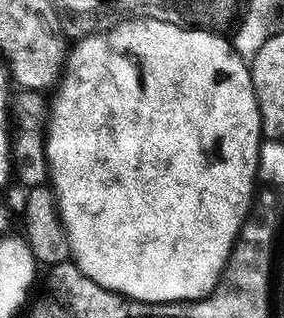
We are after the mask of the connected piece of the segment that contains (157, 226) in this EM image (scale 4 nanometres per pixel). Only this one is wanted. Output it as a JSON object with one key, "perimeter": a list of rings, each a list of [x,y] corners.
{"perimeter":[[[137,16],[127,17],[126,22],[118,22],[111,28],[107,34],[103,32],[91,32],[84,38],[77,39],[73,43],[74,46],[69,47],[68,53],[64,58],[64,69],[61,71],[60,77],[57,79],[56,85],[53,87],[54,99],[48,102],[48,117],[46,122],[46,130],[44,129],[44,155],[46,159],[46,173],[48,175],[49,189],[54,191],[54,204],[58,210],[58,219],[62,222],[62,231],[66,236],[66,249],[69,257],[72,259],[79,272],[88,278],[90,282],[96,283],[98,286],[123,294],[125,298],[135,298],[137,302],[196,302],[199,298],[204,298],[214,290],[214,285],[220,280],[223,268],[230,259],[230,253],[235,242],[238,241],[238,233],[242,231],[242,223],[247,221],[246,214],[252,210],[252,203],[255,201],[254,182],[258,175],[258,147],[264,141],[262,132],[262,117],[258,112],[258,101],[256,100],[256,92],[252,88],[252,78],[250,76],[250,68],[248,62],[240,57],[231,39],[223,36],[218,32],[208,30],[195,30],[188,26],[177,26],[171,22],[164,20],[156,20],[155,18],[139,18]]]}

